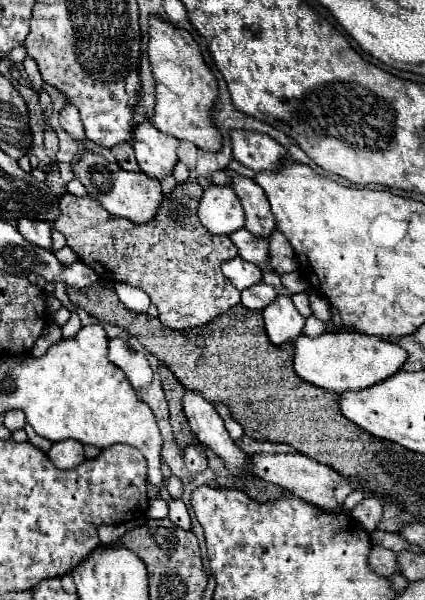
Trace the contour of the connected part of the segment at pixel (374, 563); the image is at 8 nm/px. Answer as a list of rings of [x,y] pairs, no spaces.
[[[374,544],[370,554],[368,554],[368,566],[372,572],[376,572],[378,576],[390,576],[396,572],[396,554],[380,544]]]

